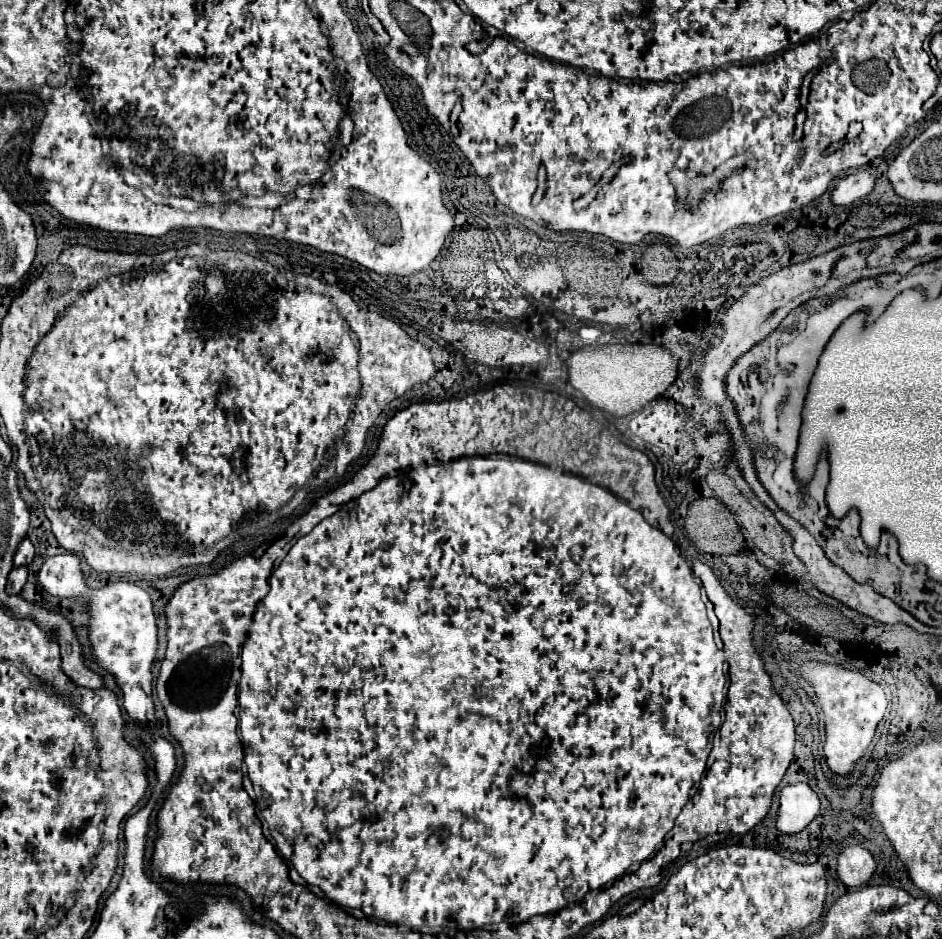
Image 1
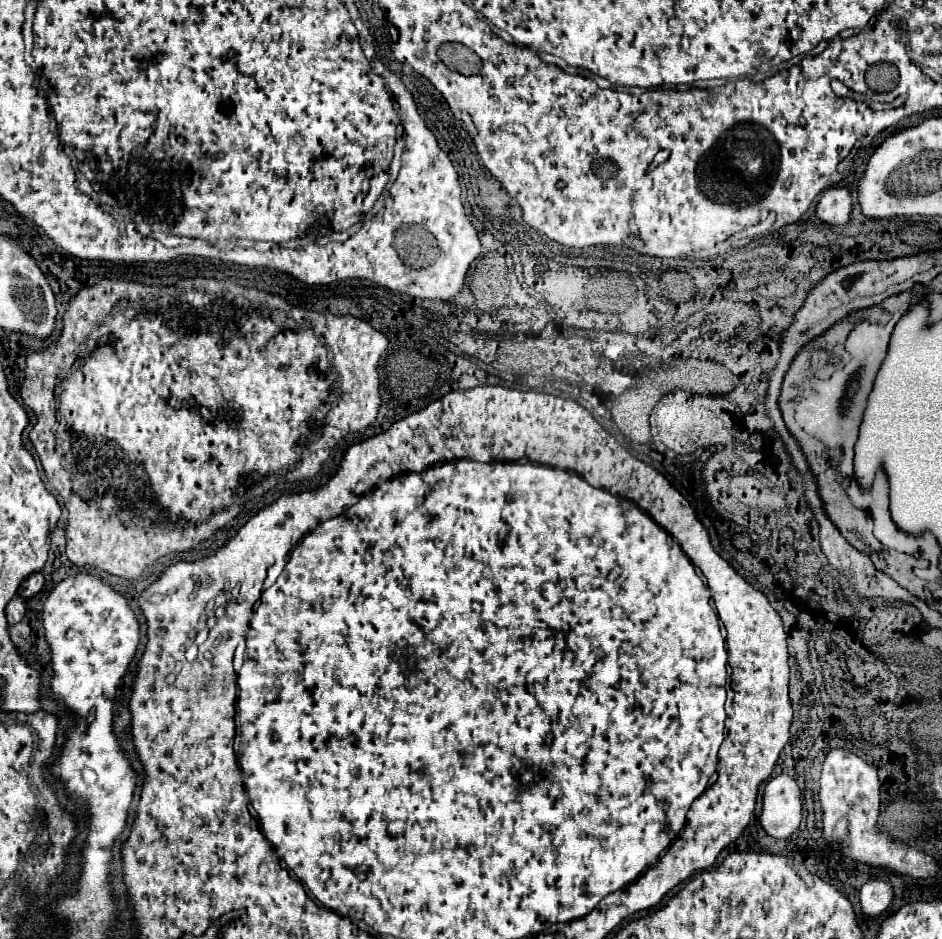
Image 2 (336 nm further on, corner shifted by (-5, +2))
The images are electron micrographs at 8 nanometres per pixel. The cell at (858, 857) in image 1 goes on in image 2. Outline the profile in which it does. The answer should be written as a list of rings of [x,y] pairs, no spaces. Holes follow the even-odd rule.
[[[869,880],[859,890],[861,908],[869,916],[879,916],[885,912],[893,900],[893,888],[885,880]]]

